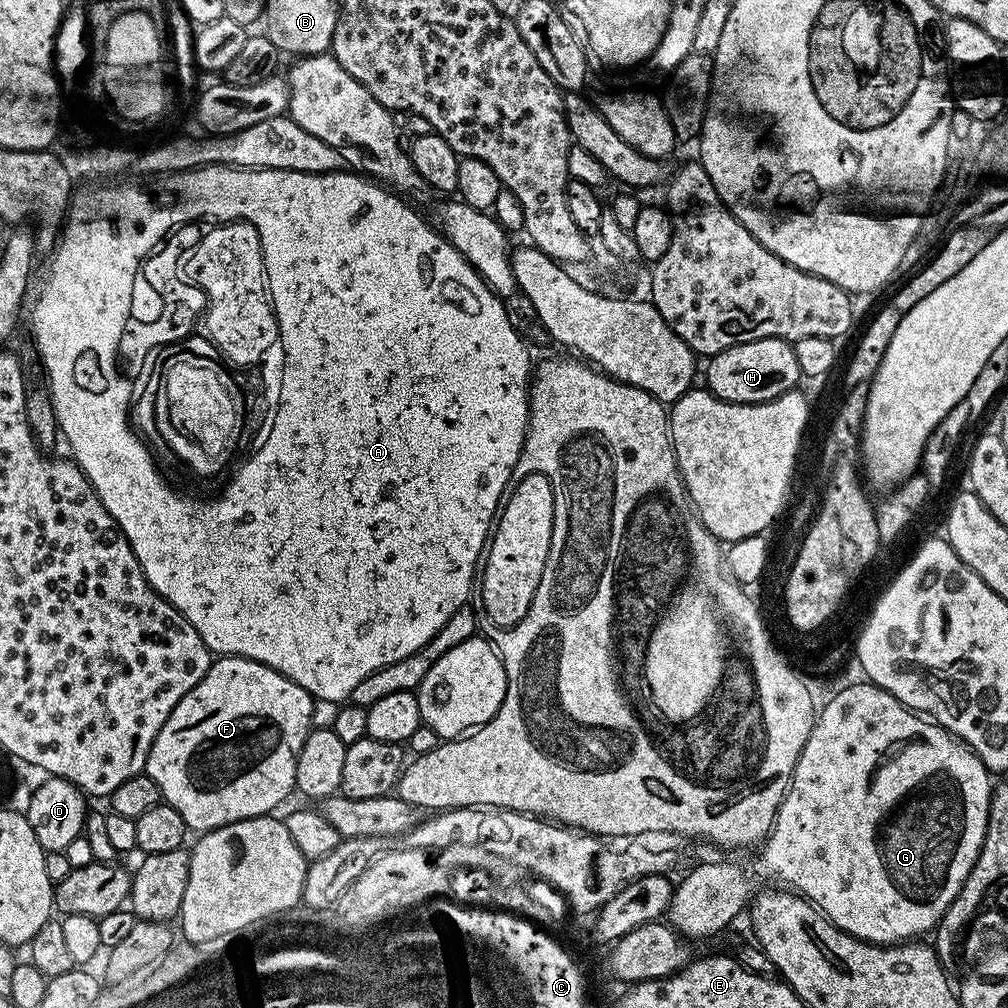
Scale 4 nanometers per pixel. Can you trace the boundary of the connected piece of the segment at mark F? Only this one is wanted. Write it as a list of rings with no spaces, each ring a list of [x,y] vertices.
[[[221,655],[219,658],[213,659],[212,664],[208,667],[208,672],[202,678],[202,682],[198,682],[198,686],[194,686],[194,690],[190,690],[190,694],[186,694],[186,698],[182,698],[178,702],[178,706],[174,706],[170,718],[166,718],[162,730],[158,730],[158,734],[150,746],[150,754],[146,758],[144,772],[150,778],[154,778],[154,782],[158,782],[158,790],[160,791],[163,803],[173,807],[178,814],[184,816],[187,829],[192,832],[196,830],[198,834],[211,832],[214,829],[233,824],[236,821],[248,820],[250,817],[275,813],[277,811],[275,808],[288,795],[293,795],[296,786],[298,754],[302,750],[309,732],[314,727],[312,704],[314,705],[313,696],[305,688],[298,686],[290,677],[284,676],[281,672],[276,672],[265,664],[259,664],[257,660],[248,660],[244,656]]]

